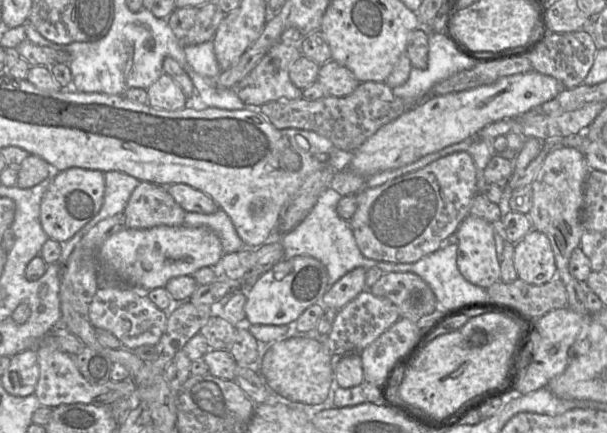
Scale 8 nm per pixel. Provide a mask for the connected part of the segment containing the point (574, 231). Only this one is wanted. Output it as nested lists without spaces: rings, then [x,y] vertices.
[[[572,147],[558,148],[545,158],[539,172],[531,183],[532,207],[528,216],[533,229],[544,233],[553,250],[557,274],[565,285],[568,308],[578,314],[588,313],[585,307],[585,283],[577,281],[569,272],[569,260],[574,249],[580,246],[582,228],[580,223],[584,196],[584,183],[590,169],[585,156]]]

